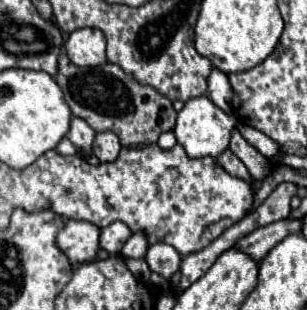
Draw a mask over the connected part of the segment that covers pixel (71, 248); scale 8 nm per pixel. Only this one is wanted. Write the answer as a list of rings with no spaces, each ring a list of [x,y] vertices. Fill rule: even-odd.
[[[69,219],[65,227],[59,231],[57,245],[69,257],[71,263],[85,263],[85,261],[93,261],[101,251],[99,235],[101,229],[97,225]]]

